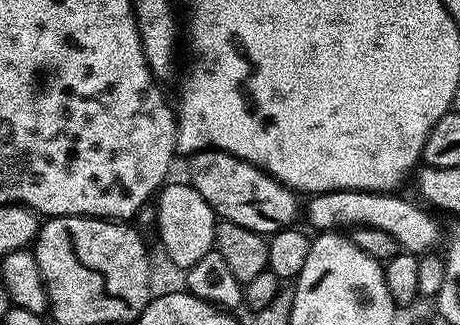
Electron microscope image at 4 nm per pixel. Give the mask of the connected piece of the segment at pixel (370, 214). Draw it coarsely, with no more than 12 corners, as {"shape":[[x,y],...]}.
{"shape":[[329,190],[305,203],[318,232],[380,228],[405,253],[435,249],[429,209],[380,190]]}

